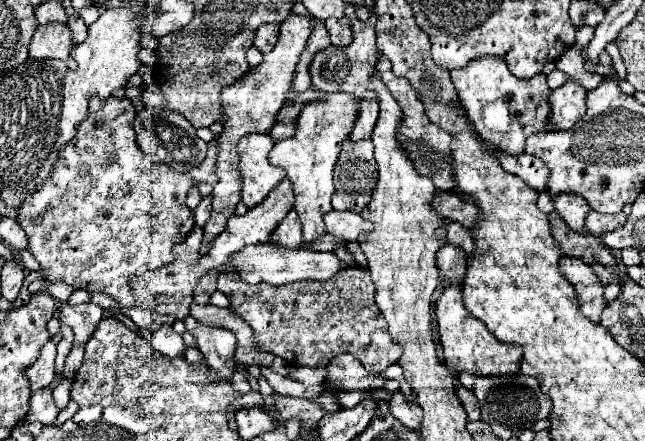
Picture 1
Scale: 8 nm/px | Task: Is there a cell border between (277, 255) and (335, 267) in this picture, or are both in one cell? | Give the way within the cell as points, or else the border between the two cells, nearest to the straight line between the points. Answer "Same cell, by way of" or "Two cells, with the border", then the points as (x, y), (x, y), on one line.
Same cell, by way of (327, 263)

